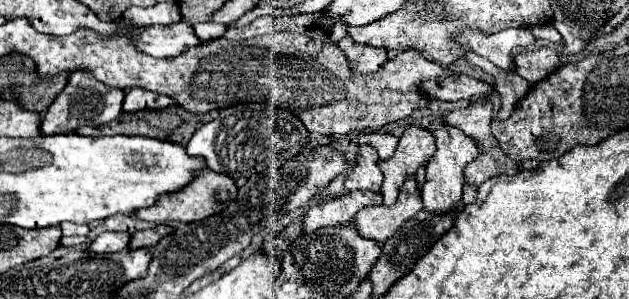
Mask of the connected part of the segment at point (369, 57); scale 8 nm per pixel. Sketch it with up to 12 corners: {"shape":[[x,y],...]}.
{"shape":[[352,38],[338,46],[358,74],[376,72],[388,62],[386,50]]}

